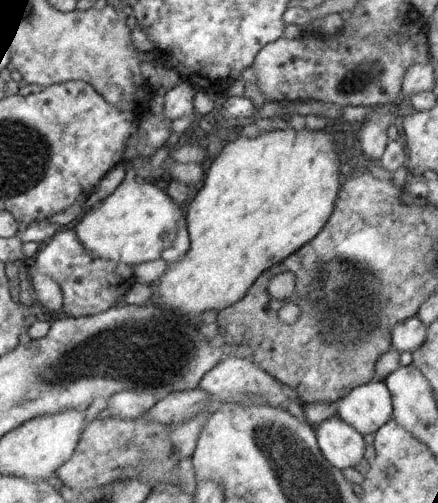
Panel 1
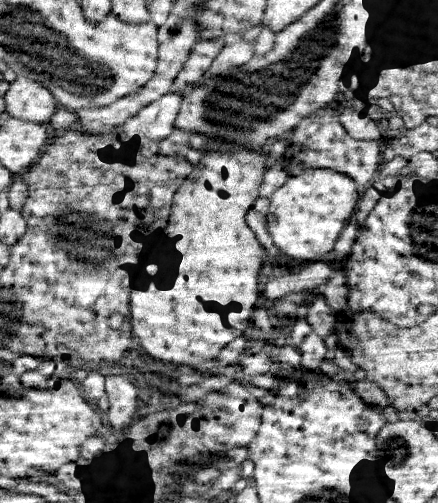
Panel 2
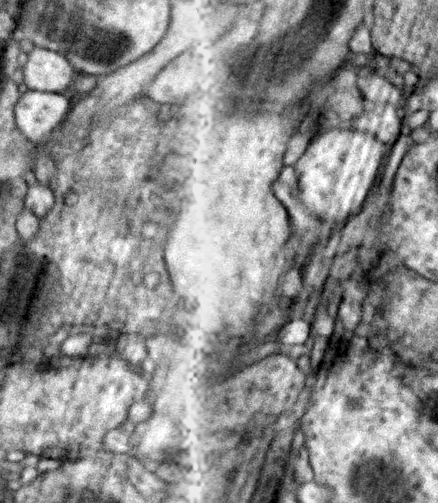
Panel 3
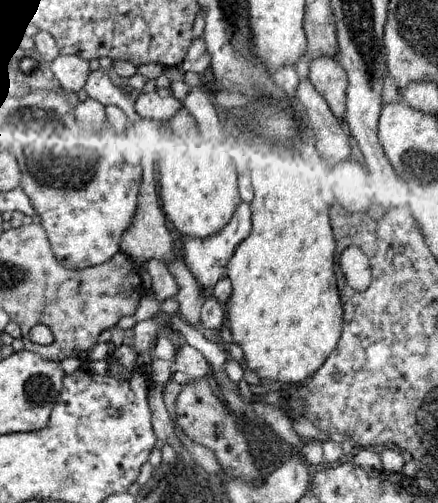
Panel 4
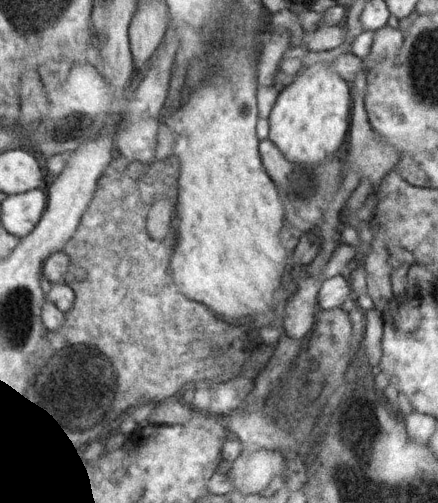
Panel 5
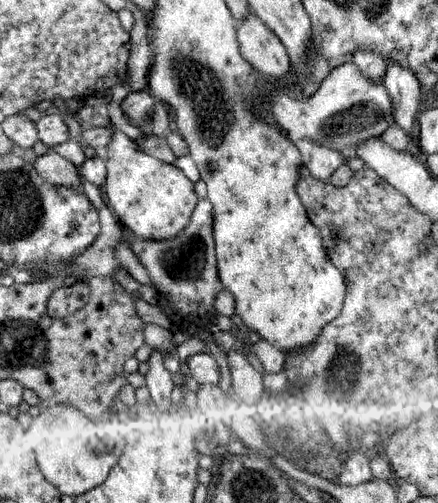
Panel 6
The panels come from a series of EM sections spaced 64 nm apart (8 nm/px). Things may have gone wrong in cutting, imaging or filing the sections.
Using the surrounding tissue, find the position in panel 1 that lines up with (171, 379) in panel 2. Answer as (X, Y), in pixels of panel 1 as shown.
(321, 129)

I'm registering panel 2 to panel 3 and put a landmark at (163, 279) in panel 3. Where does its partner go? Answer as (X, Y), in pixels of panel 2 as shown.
(126, 320)

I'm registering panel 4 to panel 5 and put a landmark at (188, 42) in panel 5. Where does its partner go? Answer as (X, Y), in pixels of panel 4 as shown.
(288, 94)

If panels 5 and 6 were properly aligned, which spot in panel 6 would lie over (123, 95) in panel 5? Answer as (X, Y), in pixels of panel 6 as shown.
(313, 102)

